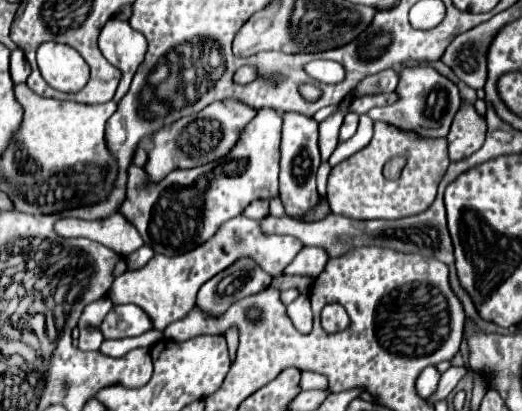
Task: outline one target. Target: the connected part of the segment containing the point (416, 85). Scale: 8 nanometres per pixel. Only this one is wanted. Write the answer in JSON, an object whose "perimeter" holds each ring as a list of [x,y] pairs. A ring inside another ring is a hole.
{"perimeter":[[[429,66],[405,68],[401,72],[401,80],[395,92],[399,94],[399,102],[385,108],[371,108],[369,110],[371,120],[383,120],[403,130],[415,130],[421,136],[447,136],[447,130],[461,108],[459,88],[449,78],[441,76],[437,70]]]}

